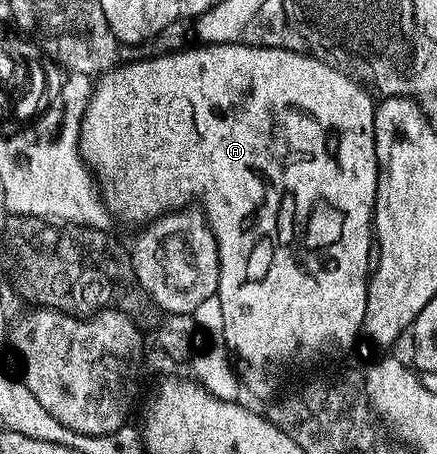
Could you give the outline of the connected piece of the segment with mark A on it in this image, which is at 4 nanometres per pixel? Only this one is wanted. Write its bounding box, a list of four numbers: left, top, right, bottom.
[78,43,378,398]

